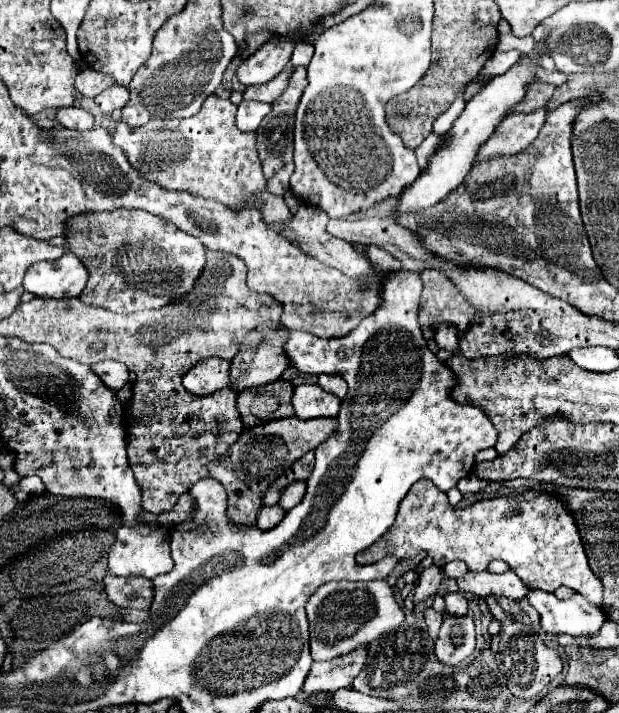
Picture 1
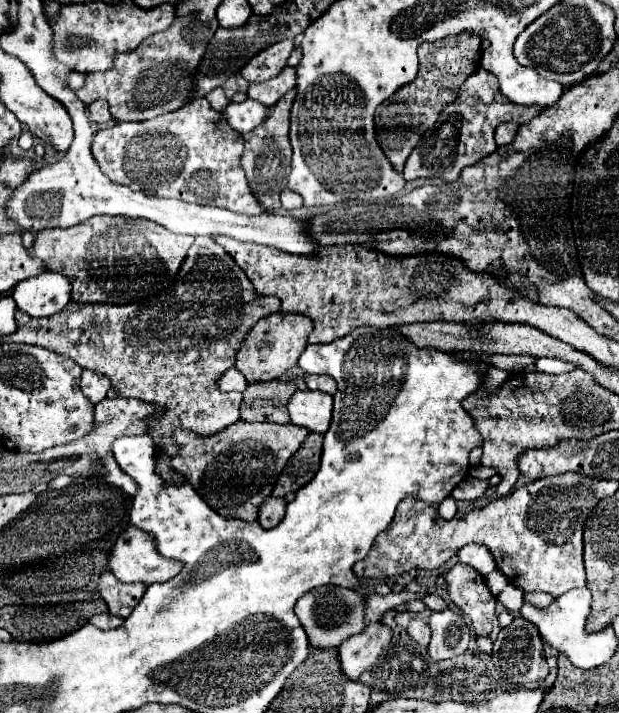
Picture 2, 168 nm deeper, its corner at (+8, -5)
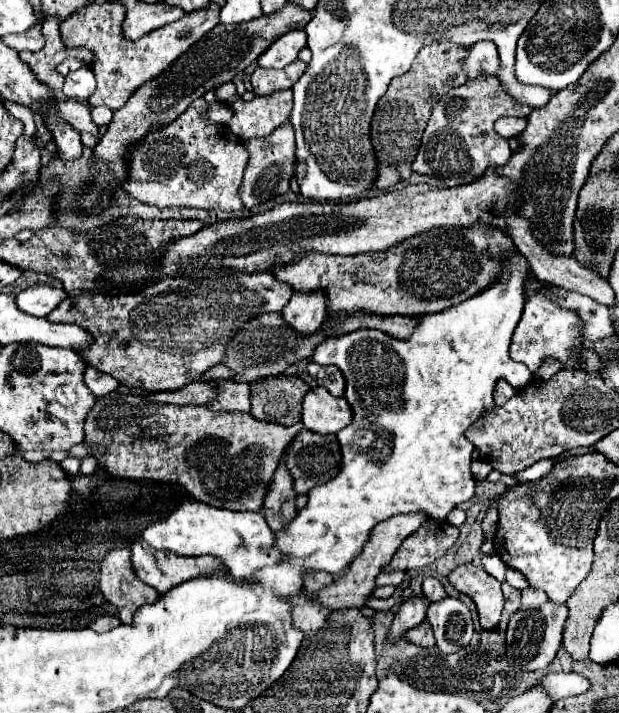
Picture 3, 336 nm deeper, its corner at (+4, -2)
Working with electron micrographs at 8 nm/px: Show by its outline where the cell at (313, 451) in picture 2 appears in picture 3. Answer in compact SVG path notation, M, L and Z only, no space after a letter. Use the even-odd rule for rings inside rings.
M301 430L285 454L285 466L293 476L297 494L307 494L311 488L329 482L341 464L335 434L317 434Z

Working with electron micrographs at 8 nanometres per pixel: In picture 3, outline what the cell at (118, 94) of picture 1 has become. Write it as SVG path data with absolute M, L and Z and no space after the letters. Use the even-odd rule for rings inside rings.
M95 106L91 108L91 116L93 116L93 122L101 128L101 126L107 126L113 118L113 110L109 110L107 106Z

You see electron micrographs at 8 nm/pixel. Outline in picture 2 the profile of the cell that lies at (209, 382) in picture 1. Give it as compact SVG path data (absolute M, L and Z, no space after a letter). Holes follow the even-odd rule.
M231 367L219 381L221 381L221 383L219 383L221 391L243 391L243 389L249 385L249 383L245 381L243 373L241 373L239 369L235 369L235 367Z

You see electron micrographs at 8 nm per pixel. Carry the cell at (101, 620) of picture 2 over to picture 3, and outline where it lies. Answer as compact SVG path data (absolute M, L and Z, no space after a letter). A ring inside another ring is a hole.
M99 616L99 618L95 618L93 622L91 622L91 628L93 630L97 630L97 632L107 632L107 630L111 630L111 628L115 628L115 626L119 626L121 622L119 622L119 618L117 616Z

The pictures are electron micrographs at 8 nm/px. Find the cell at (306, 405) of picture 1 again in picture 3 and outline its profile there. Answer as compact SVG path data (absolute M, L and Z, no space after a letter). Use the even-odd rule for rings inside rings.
M321 386L311 388L301 406L303 426L317 434L335 434L351 422L351 410L345 398L335 398Z

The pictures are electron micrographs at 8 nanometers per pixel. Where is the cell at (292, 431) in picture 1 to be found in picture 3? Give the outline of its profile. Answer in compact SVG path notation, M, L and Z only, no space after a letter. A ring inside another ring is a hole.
M113 392L105 398L97 398L85 420L85 440L97 446L97 458L113 476L127 480L167 480L181 484L193 498L205 504L227 510L259 512L263 508L263 498L269 490L271 478L287 446L301 432L301 428L301 422L281 426L255 420L251 414L211 412L205 406L155 406L145 402L141 394Z

